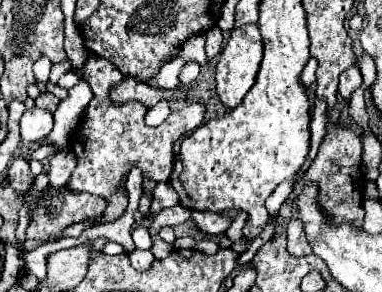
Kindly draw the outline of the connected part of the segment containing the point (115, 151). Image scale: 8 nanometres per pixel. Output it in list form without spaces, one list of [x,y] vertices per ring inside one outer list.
[[[89,57],[83,67],[83,79],[89,81],[93,89],[93,99],[85,109],[83,123],[71,135],[71,149],[77,155],[77,169],[73,171],[73,179],[67,189],[73,193],[91,191],[93,195],[101,195],[109,199],[109,207],[105,209],[103,223],[117,221],[127,207],[127,191],[121,187],[121,179],[133,169],[139,167],[145,179],[167,181],[173,169],[173,145],[185,133],[193,133],[205,117],[205,107],[201,103],[187,103],[183,109],[171,111],[171,115],[159,125],[145,125],[147,107],[137,101],[129,101],[123,105],[113,105],[109,99],[109,89],[121,79],[121,73],[113,67],[113,63],[101,57]]]

